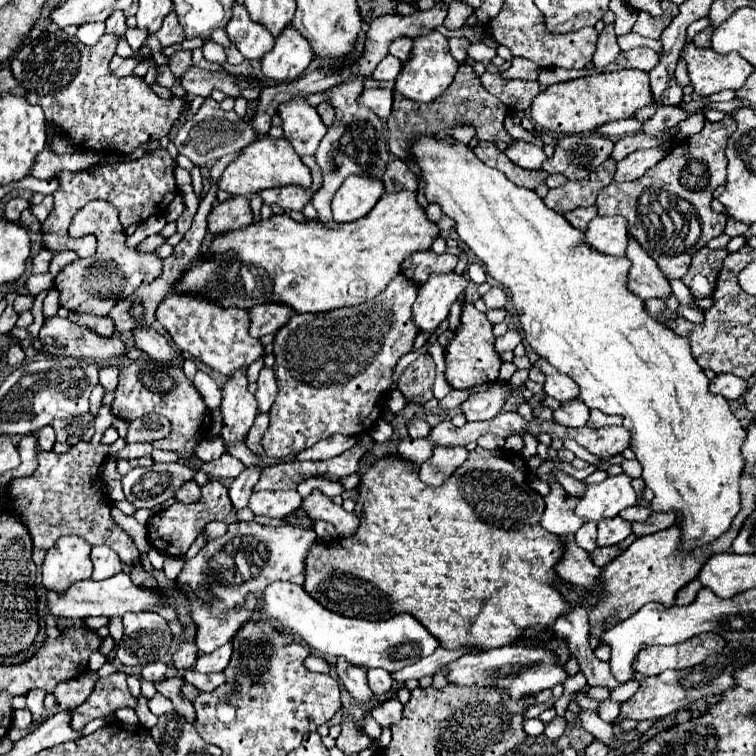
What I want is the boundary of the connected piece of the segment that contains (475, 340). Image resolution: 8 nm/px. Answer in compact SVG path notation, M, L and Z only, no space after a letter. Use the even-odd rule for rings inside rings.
M463 304L461 312L461 326L453 332L453 338L449 346L445 348L445 378L447 384L455 390L465 390L473 388L477 384L487 384L487 382L497 382L499 368L501 368L501 358L497 356L493 344L495 336L491 332L493 324L487 320L487 316L479 310L475 310L473 304Z

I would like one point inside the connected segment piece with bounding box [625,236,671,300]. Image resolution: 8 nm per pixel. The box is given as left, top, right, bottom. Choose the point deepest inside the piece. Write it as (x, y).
(646, 280)

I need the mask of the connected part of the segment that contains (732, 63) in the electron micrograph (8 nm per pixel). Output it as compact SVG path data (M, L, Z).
M687 42L681 58L687 62L689 78L699 96L711 96L721 90L737 90L755 70L747 60L731 54L717 54L711 48L695 48L693 42Z

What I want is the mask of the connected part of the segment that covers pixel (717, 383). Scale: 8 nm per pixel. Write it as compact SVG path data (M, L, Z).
M719 374L711 380L709 390L713 394L721 394L727 400L737 400L747 390L747 380L741 380L733 374Z

